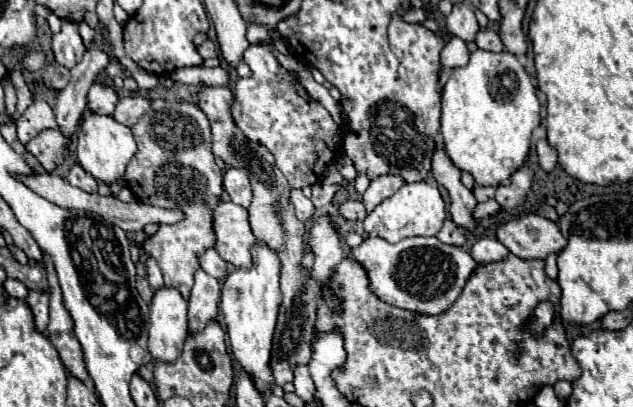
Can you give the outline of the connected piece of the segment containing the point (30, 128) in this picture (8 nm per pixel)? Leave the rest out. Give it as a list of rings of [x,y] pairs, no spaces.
[[[35,99],[25,113],[19,117],[19,131],[17,137],[21,143],[31,141],[35,135],[39,135],[43,129],[55,129],[55,113],[51,109],[51,105],[43,99]]]

